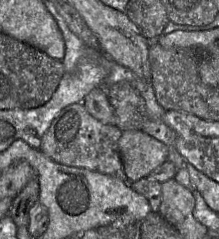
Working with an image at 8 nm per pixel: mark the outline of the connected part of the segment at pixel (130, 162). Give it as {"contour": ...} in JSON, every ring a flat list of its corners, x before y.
{"contour":[[125,130,119,140,119,153,129,183,146,178,168,159,168,148,142,130]]}

